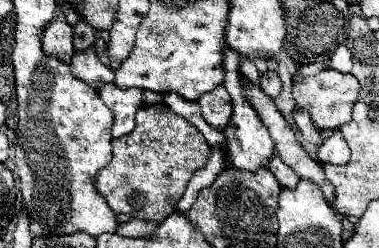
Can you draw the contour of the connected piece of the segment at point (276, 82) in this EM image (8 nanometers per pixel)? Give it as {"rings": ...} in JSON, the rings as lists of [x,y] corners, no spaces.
{"rings":[[[274,71],[264,73],[264,75],[260,77],[258,83],[260,83],[262,91],[264,91],[268,97],[272,97],[272,99],[276,99],[278,93],[280,93],[280,89],[282,89],[282,85],[280,85],[280,77],[278,77],[278,73],[274,73]]]}

